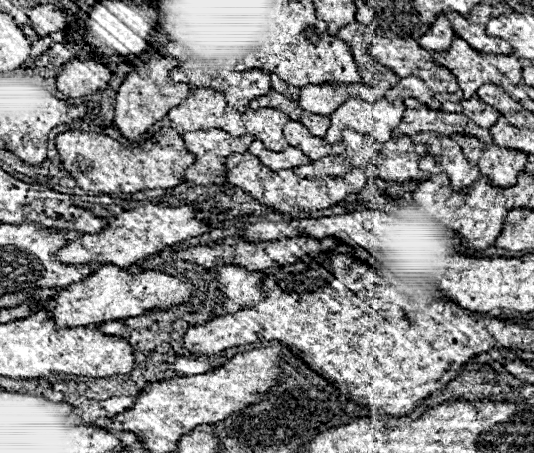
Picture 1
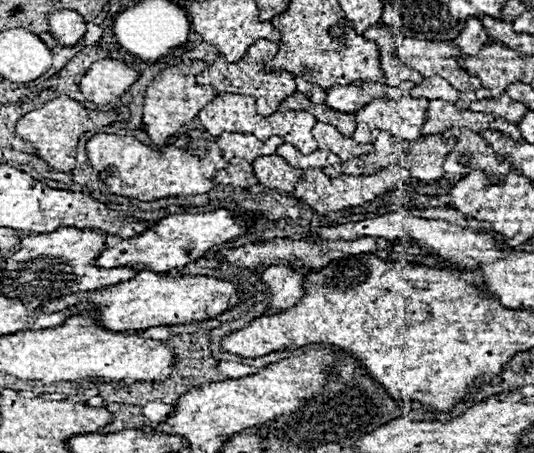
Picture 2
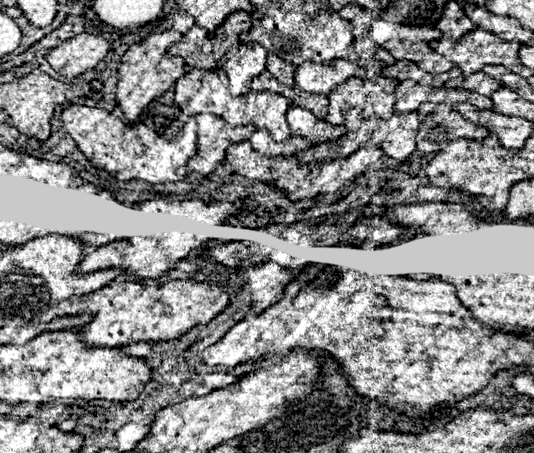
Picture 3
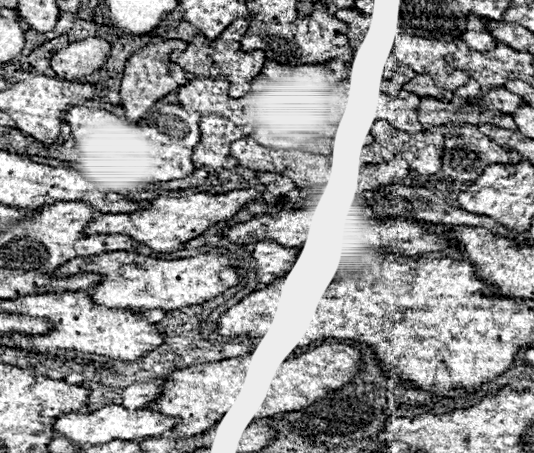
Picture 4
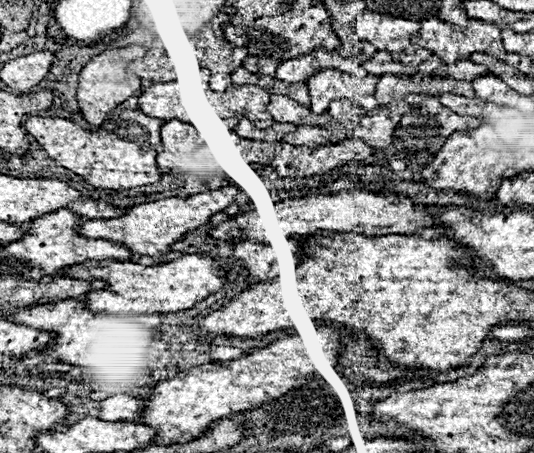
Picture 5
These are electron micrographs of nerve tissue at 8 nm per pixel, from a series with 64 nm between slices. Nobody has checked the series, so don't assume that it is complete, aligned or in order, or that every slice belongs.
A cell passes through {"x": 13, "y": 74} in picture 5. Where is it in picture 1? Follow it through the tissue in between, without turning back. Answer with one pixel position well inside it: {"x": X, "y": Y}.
{"x": 78, "y": 78}

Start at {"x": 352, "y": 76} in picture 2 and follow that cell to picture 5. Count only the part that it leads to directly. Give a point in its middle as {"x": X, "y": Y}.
{"x": 275, "y": 17}

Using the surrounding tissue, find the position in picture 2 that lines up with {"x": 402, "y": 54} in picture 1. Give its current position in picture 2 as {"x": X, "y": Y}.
{"x": 428, "y": 54}

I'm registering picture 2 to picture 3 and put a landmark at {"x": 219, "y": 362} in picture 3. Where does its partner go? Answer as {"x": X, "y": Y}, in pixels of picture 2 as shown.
{"x": 251, "y": 352}

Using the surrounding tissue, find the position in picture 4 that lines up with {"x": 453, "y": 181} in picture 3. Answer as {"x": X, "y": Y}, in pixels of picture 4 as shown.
{"x": 478, "y": 208}

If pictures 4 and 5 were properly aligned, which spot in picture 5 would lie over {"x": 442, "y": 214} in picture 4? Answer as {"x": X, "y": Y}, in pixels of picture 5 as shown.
{"x": 400, "y": 191}

